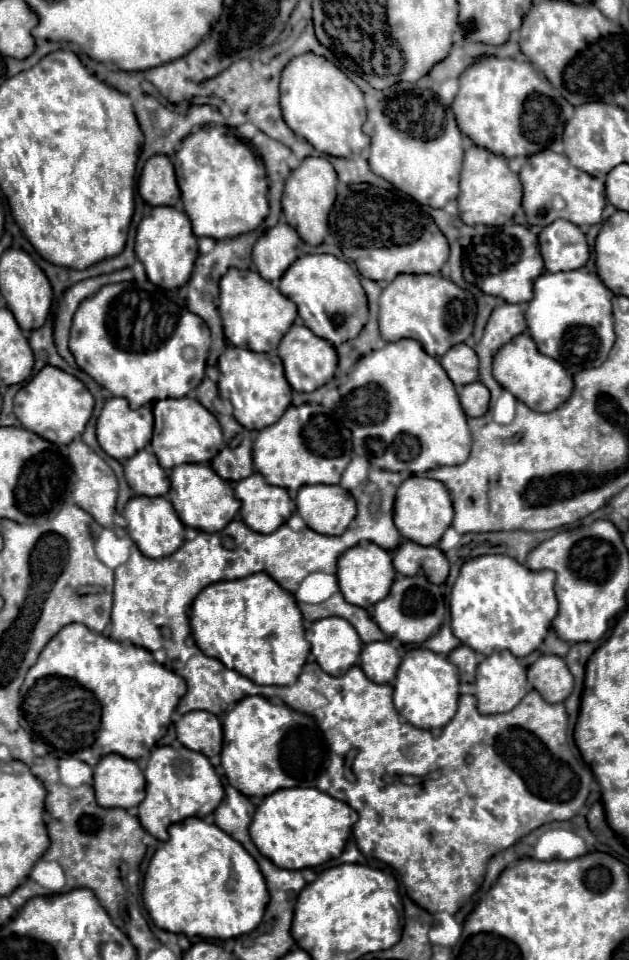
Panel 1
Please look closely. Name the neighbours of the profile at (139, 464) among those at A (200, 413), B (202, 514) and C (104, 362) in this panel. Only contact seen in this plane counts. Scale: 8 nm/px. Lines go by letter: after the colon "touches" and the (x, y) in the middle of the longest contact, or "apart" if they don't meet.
A: touches (158, 460)
B: touches (169, 484)
C: apart

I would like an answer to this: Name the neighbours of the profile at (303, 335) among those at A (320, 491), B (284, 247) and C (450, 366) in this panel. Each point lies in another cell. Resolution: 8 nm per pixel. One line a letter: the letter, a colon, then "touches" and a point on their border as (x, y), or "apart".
A: apart
B: apart
C: apart

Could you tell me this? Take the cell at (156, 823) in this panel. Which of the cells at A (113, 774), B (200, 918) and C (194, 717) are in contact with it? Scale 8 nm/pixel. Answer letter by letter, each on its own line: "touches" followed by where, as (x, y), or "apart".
A: touches (143, 774)
B: touches (179, 822)
C: touches (192, 750)

